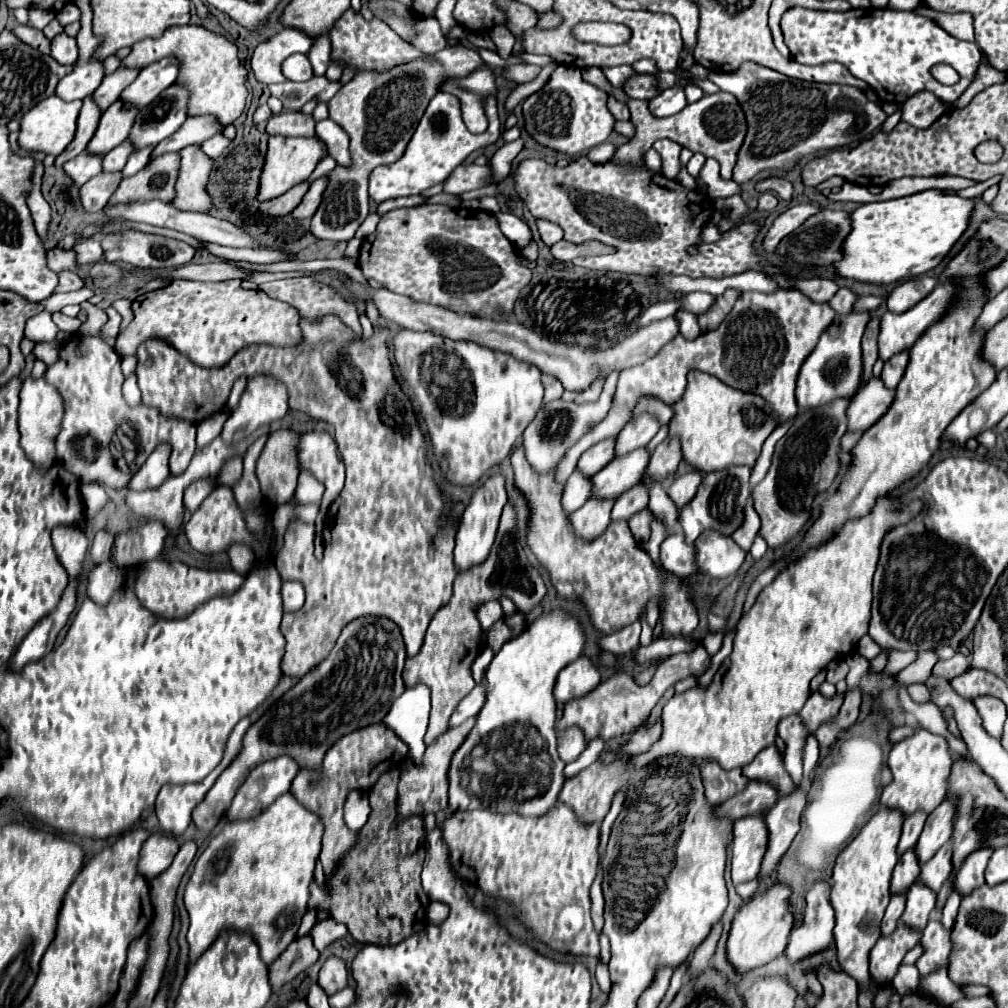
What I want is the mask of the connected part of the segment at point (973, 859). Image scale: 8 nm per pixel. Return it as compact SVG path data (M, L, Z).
M985 846L985 848L979 848L979 850L971 852L963 860L963 864L961 864L959 872L957 872L957 882L955 882L955 890L961 892L961 896L971 894L975 888L979 888L985 882L983 872L985 872L987 862L989 862L993 852L995 850L991 846Z

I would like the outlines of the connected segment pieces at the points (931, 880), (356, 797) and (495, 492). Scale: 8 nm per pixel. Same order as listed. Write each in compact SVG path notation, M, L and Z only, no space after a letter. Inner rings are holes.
M947 842L945 846L939 848L939 852L925 864L921 866L921 880L927 882L927 886L931 886L935 892L941 890L943 882L949 878L953 864L951 864L951 856L953 856L953 842Z
M355 790L347 796L345 822L347 822L347 828L351 832L359 832L365 826L369 812L371 812L371 806L369 806L369 794L367 792Z
M493 474L483 486L479 486L469 502L469 506L463 510L459 520L459 532L457 532L457 544L455 544L455 566L459 572L483 562L487 558L487 552L493 546L495 530L501 518L501 510L507 504L507 490L505 490L505 476Z

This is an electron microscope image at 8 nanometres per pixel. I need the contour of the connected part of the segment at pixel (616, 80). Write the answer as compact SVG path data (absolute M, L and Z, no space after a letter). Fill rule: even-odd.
M609 66L609 68L601 68L601 70L603 70L605 78L607 78L615 88L621 88L623 82L625 82L629 76L635 74L633 68L629 68L629 66Z

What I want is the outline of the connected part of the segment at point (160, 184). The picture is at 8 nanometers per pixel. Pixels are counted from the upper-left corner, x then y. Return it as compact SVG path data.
M167 152L153 158L147 168L137 174L123 178L119 190L113 194L111 204L135 202L147 198L159 198L163 202L173 202L175 182L179 176L179 152Z

